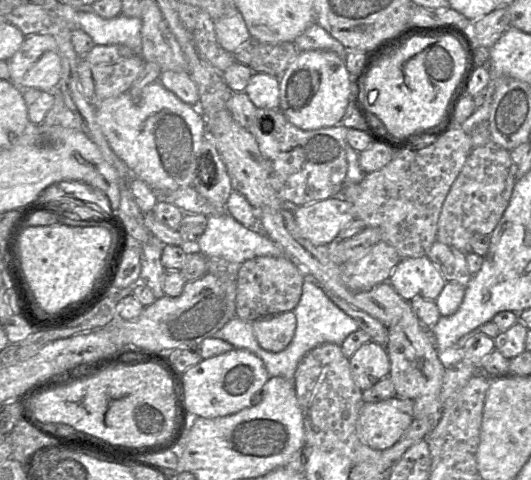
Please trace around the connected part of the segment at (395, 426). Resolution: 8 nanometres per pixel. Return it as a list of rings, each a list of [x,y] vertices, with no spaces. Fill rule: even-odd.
[[[392,397],[364,403],[356,424],[359,439],[375,450],[392,447],[414,420],[414,402]]]

